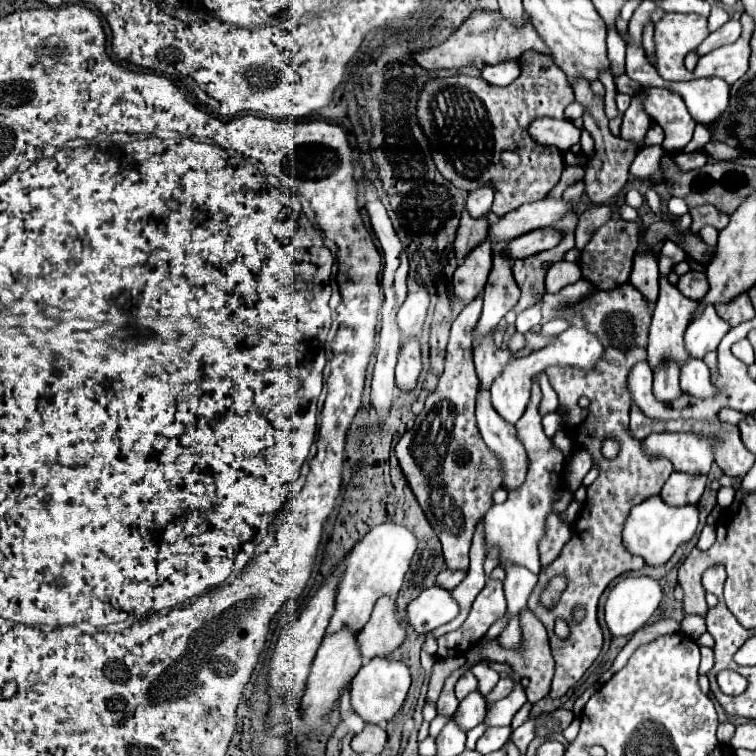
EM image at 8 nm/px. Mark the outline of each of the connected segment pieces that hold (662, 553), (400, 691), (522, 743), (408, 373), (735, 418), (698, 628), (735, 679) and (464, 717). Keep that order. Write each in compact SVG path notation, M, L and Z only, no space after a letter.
M651 495L649 499L631 509L623 529L623 543L631 553L641 555L647 561L647 565L663 565L671 559L671 555L681 543L693 539L697 525L699 525L699 505L669 507L661 499L661 495Z
M389 657L371 659L359 669L359 673L351 681L351 705L355 713L365 719L365 723L383 725L389 719L393 719L395 713L401 709L409 685L411 685L409 667L401 659L389 659Z
M529 717L521 727L517 727L517 729L511 733L511 741L519 747L521 753L525 753L527 747L529 747L529 743L535 739L535 731L537 731L535 719L537 719L537 717Z
M409 339L403 343L397 369L395 369L395 381L397 387L409 391L415 387L417 377L421 373L421 343L417 339Z
M723 408L720 410L719 412L719 419L722 422L728 422L731 423L733 425L738 425L738 423L740 421L742 421L743 419L745 419L747 416L747 414L736 411L734 409L731 408Z
M687 615L687 617L681 621L681 633L687 635L687 637L691 637L693 641L697 641L705 631L707 631L705 619L699 617L699 615Z
M721 671L717 675L717 683L719 683L721 691L727 693L727 695L739 695L747 687L747 681L739 673L735 673L735 671Z
M473 691L469 693L461 703L459 703L459 709L457 713L453 715L455 721L465 729L473 729L475 725L479 725L483 719L485 719L485 697L479 693L479 691Z

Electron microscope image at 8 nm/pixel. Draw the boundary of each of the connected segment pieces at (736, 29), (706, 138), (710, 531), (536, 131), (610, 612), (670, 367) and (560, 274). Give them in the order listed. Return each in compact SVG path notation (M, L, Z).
M731 19L731 21L727 21L721 29L713 31L713 33L697 47L697 55L701 57L701 55L705 55L705 53L709 53L709 51L713 51L713 49L717 49L717 47L729 45L729 43L737 41L739 35L741 35L741 23Z
M695 129L695 135L693 135L693 139L689 141L687 147L691 147L691 151L695 151L695 149L703 147L705 143L709 143L711 139L712 134L709 131L705 131L705 129Z
M705 525L703 527L703 531L701 531L701 537L699 537L699 541L697 541L697 547L699 549L709 549L713 543L715 543L715 527L709 527L709 525Z
M535 119L535 123L529 127L531 137L541 145L557 147L559 151L571 149L575 143L579 143L581 129L577 129L569 119Z
M647 575L619 581L605 603L605 621L613 637L633 635L655 613L663 597L657 579Z
M665 363L653 373L653 395L661 403L673 403L683 395L675 363Z
M555 263L553 269L551 269L551 275L547 273L547 291L557 291L565 285L571 285L575 283L577 279L581 279L581 273L579 273L579 265L577 263Z

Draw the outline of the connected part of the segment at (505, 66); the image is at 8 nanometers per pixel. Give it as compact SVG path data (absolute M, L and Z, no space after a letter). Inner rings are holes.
M515 59L497 63L497 65L487 65L481 69L481 77L495 87L507 87L509 83L513 83L519 77L519 63Z

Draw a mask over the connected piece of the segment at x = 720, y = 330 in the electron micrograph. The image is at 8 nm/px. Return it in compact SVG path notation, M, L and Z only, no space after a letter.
M709 303L703 307L703 313L699 317L695 317L691 321L691 325L687 327L687 333L685 333L685 347L687 351L697 357L697 359L703 359L705 353L709 351L715 351L717 345L721 343L721 339L729 333L729 323L725 323L715 307Z

